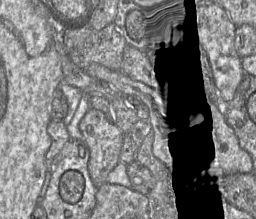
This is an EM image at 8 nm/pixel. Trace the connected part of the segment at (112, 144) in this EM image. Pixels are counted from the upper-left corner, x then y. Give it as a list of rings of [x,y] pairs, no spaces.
[[[90,108],[79,123],[84,141],[89,148],[88,169],[98,187],[120,162],[125,133],[102,111]]]

